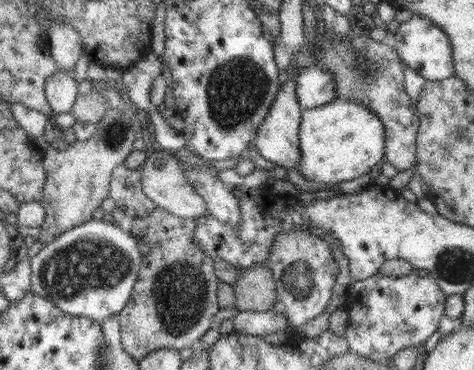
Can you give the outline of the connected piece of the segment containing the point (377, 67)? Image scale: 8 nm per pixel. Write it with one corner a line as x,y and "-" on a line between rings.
364,19
354,20
353,24
350,36
345,38
337,37
327,28
323,30
321,23
315,26
315,38
311,38
310,42
310,47
314,47
315,64
334,74
337,88
334,100
355,101
371,109
381,119
385,127
385,158
382,162
389,162
397,170
414,169
417,164
416,135
419,132
420,121
417,105
411,103
409,95
405,93
403,62
395,49
381,41
367,37
368,24

